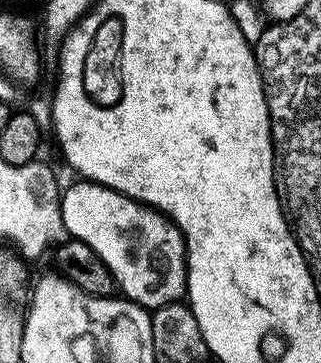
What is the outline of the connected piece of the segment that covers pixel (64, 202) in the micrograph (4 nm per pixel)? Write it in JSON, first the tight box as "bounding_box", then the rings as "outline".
{"bounding_box":[60,179,187,311],"outline":[[[77,179],[69,190],[60,194],[61,224],[64,232],[74,241],[87,243],[113,272],[118,290],[130,302],[152,311],[161,305],[180,302],[187,293],[187,248],[181,229],[165,213],[142,202],[135,201],[126,193],[117,193],[95,181]]]}

